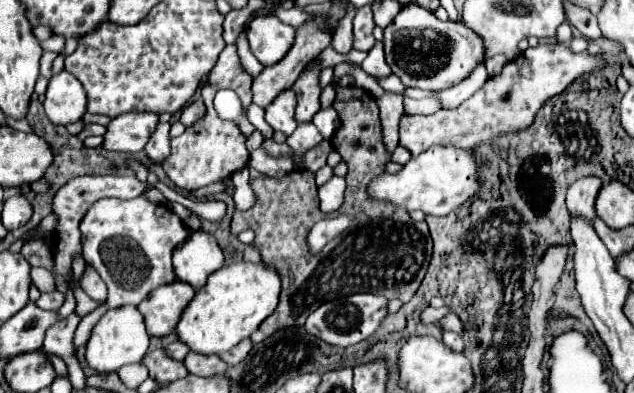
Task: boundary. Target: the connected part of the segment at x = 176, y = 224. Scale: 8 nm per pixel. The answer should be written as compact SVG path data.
M146 195L130 201L102 199L100 203L94 203L92 209L88 209L88 215L84 215L80 231L84 235L84 259L108 285L108 299L106 305L100 305L80 321L74 333L74 349L86 345L92 327L106 313L106 309L116 309L126 303L138 305L156 287L172 283L176 279L172 251L190 235L186 223L168 205L150 203Z

